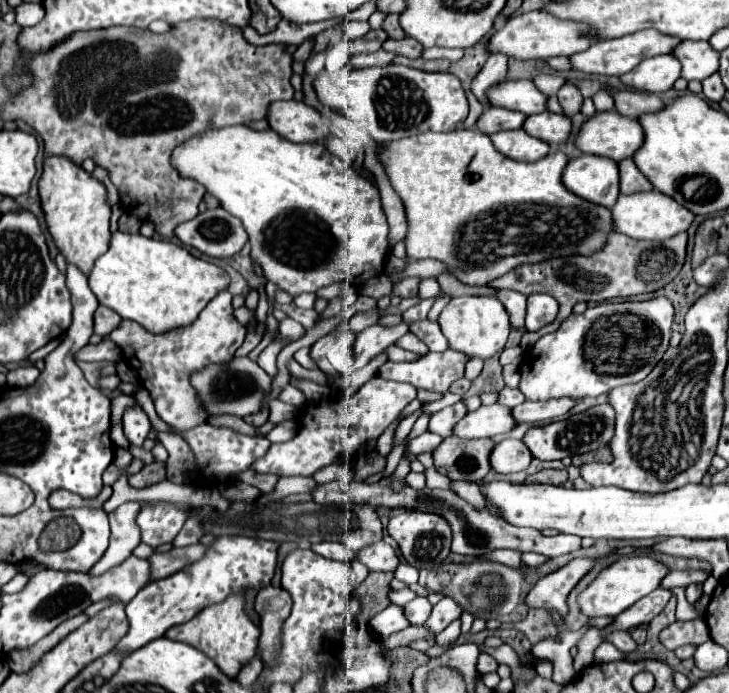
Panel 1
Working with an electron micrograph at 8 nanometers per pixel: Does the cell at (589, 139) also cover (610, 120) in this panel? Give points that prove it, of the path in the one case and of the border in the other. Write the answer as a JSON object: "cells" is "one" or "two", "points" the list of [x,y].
{"cells":"one","points":[[596,126]]}

